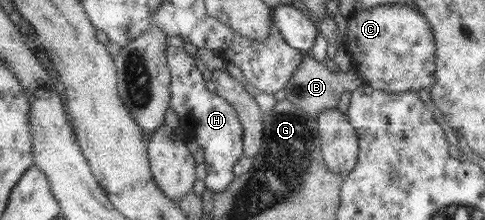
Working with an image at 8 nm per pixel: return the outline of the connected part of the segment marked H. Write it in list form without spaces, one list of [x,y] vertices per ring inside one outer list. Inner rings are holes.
[[[167,49],[167,58],[171,70],[171,108],[184,124],[190,124],[195,131],[196,141],[204,150],[204,163],[207,176],[204,179],[206,188],[215,193],[225,191],[234,179],[235,164],[245,155],[243,122],[235,105],[230,104],[215,91],[206,88],[202,72],[196,68],[194,58],[186,58],[186,50]]]

